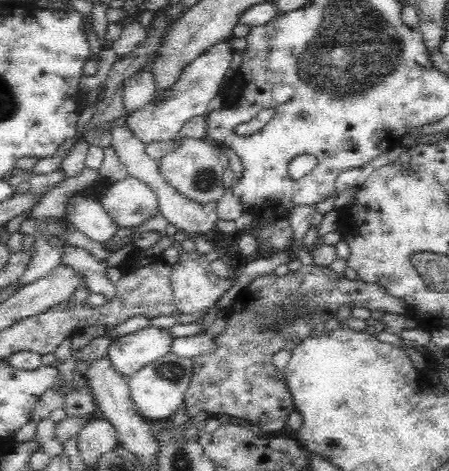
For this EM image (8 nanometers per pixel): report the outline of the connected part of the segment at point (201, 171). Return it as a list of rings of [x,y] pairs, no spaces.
[[[183,138],[179,142],[179,147],[175,151],[160,159],[159,172],[179,193],[201,206],[218,201],[225,191],[222,178],[224,168],[218,156],[220,147],[207,138]]]

